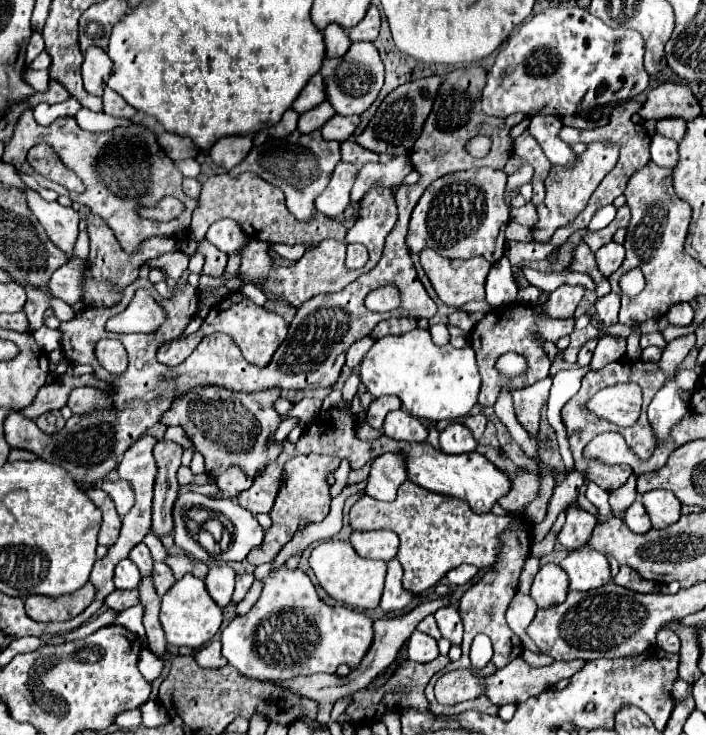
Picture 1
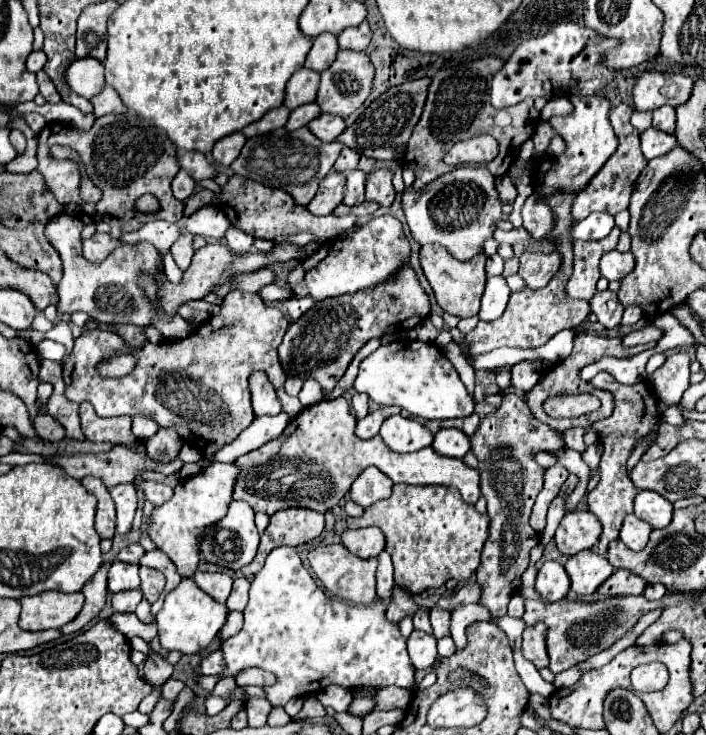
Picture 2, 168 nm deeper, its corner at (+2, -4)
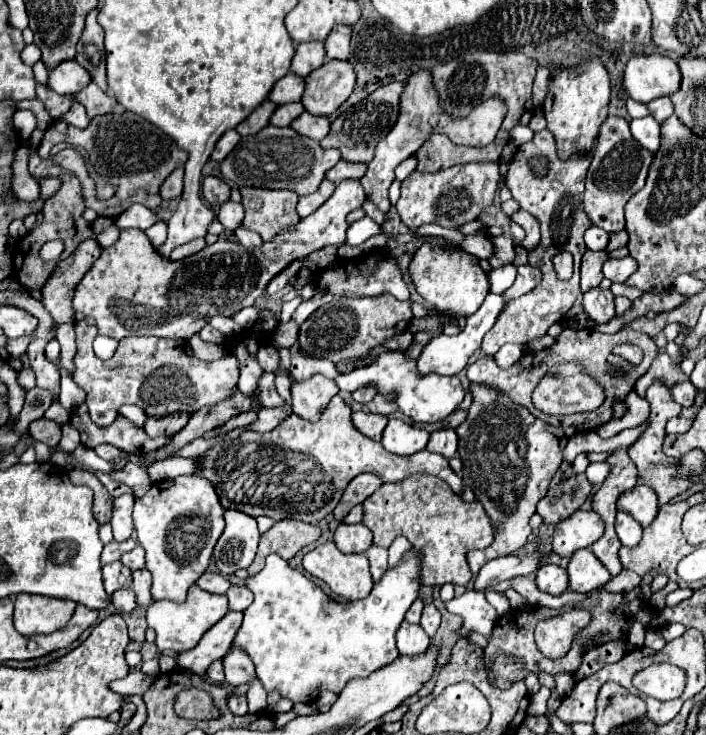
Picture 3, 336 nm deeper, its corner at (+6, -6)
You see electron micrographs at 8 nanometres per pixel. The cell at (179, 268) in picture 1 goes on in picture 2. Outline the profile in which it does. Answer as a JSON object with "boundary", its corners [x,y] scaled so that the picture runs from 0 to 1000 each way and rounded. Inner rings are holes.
{"boundary":[[[263,317],[263,320],[255,320],[252,328],[244,333],[244,347],[249,352],[249,361],[258,369],[263,369],[266,361],[269,361],[269,355],[272,355],[272,347],[275,347],[272,328],[275,328],[275,322],[269,317]]]}

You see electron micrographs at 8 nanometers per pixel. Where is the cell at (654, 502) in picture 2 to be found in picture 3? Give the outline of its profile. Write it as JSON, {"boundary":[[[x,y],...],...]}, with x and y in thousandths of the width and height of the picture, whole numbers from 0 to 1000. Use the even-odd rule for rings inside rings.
{"boundary":[[[901,660],[875,679],[875,695],[895,701],[909,717],[918,717],[932,701],[929,671],[918,660]]]}

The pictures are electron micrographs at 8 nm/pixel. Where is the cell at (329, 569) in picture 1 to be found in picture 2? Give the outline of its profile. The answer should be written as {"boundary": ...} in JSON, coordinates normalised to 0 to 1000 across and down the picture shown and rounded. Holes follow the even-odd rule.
{"boundary":[[[459,741],[439,750],[439,771],[445,774],[448,785],[459,793],[459,799],[487,818],[499,820],[527,820],[533,815],[533,769],[535,763],[510,761],[499,755],[487,741]]]}

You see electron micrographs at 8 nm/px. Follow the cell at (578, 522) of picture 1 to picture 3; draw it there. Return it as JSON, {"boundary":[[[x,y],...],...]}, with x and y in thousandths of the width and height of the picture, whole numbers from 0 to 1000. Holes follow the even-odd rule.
{"boundary":[[[816,695],[785,720],[785,752],[807,758],[813,750],[836,744],[856,725],[856,712],[841,695]]]}

